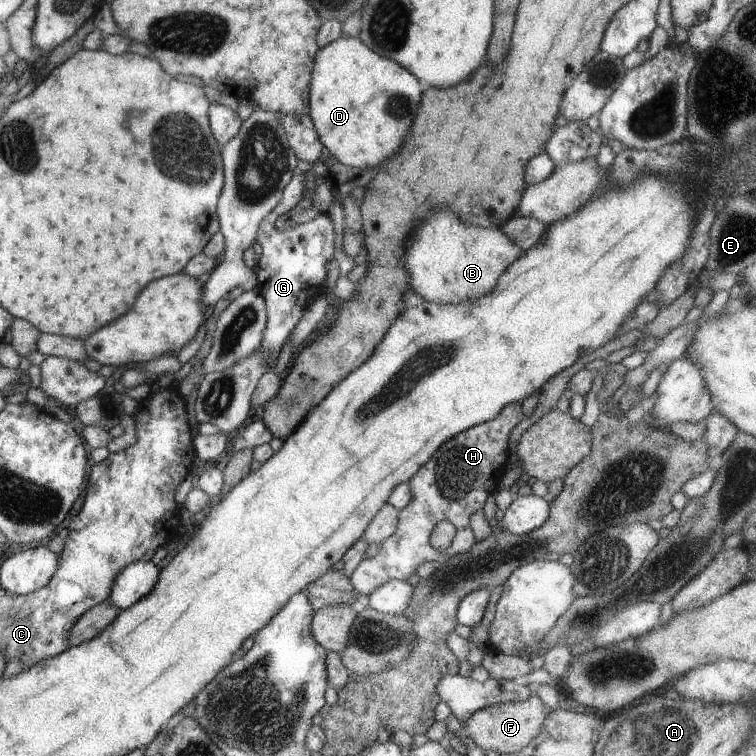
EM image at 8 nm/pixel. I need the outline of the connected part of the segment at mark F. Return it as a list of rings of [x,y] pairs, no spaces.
[[[532,692],[525,700],[517,703],[492,704],[473,712],[473,716],[469,716],[461,728],[481,750],[497,752],[500,755],[509,754],[519,752],[537,736],[547,713],[539,697]]]

